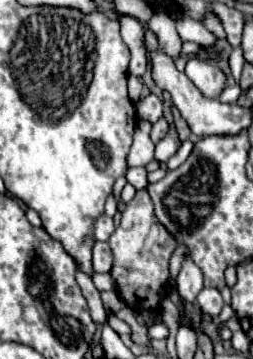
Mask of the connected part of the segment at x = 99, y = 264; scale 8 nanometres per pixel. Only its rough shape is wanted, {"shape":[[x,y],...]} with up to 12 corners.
{"shape":[[95,241],[93,269],[109,273],[113,253],[107,241]]}

